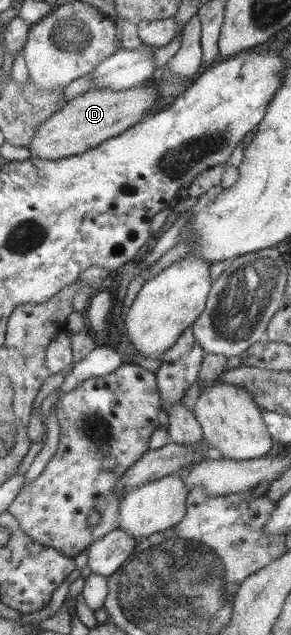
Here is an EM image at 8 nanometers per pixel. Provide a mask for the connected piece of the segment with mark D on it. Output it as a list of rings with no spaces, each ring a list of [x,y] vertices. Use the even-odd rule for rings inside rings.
[[[144,85],[116,91],[110,88],[86,90],[68,100],[39,125],[26,148],[31,157],[49,160],[83,154],[143,120],[147,116],[147,110],[152,108],[157,94],[155,86]]]

